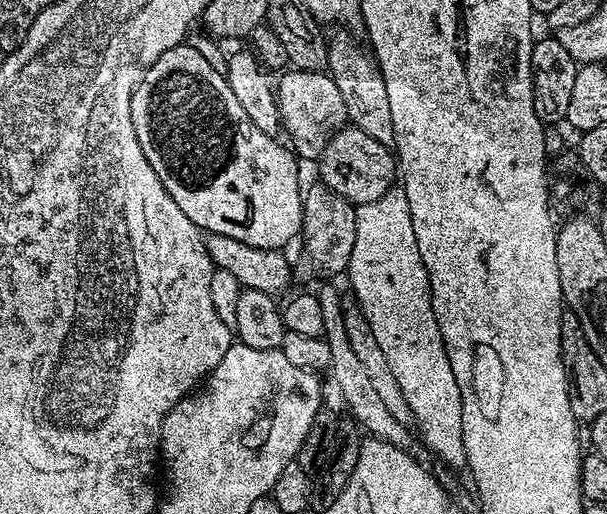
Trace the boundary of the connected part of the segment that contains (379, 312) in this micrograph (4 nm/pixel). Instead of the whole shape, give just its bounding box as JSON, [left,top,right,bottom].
[347,185,465,467]

